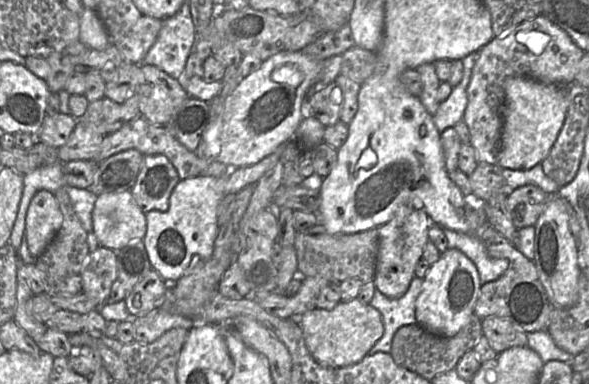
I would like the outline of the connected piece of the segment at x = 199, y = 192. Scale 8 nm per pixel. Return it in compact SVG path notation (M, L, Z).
M286 143L278 146L259 162L245 167L233 168L223 177L194 176L182 179L173 189L169 208L165 212L152 210L146 213L146 233L143 242L151 267L170 284L190 273L195 265L212 257L214 242L219 231L218 207L228 194L236 194L258 179L277 161Z

